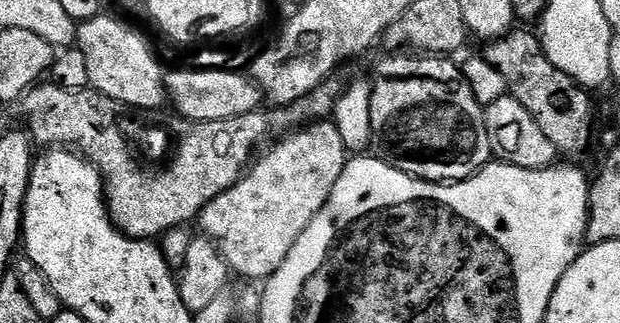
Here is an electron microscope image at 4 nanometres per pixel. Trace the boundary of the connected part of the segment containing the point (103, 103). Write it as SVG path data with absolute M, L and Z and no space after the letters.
M54 83L43 84L28 89L21 101L32 142L39 147L70 147L86 157L103 178L103 196L107 198L111 222L126 237L138 241L162 238L170 229L186 226L186 221L194 222L209 202L242 179L262 141L270 142L276 135L304 123L330 118L337 100L337 89L324 83L292 105L268 108L268 113L256 111L228 121L176 120L173 133L179 136L179 146L174 146L171 165L158 173L131 154L127 137L119 130L116 102L90 87L62 89Z

